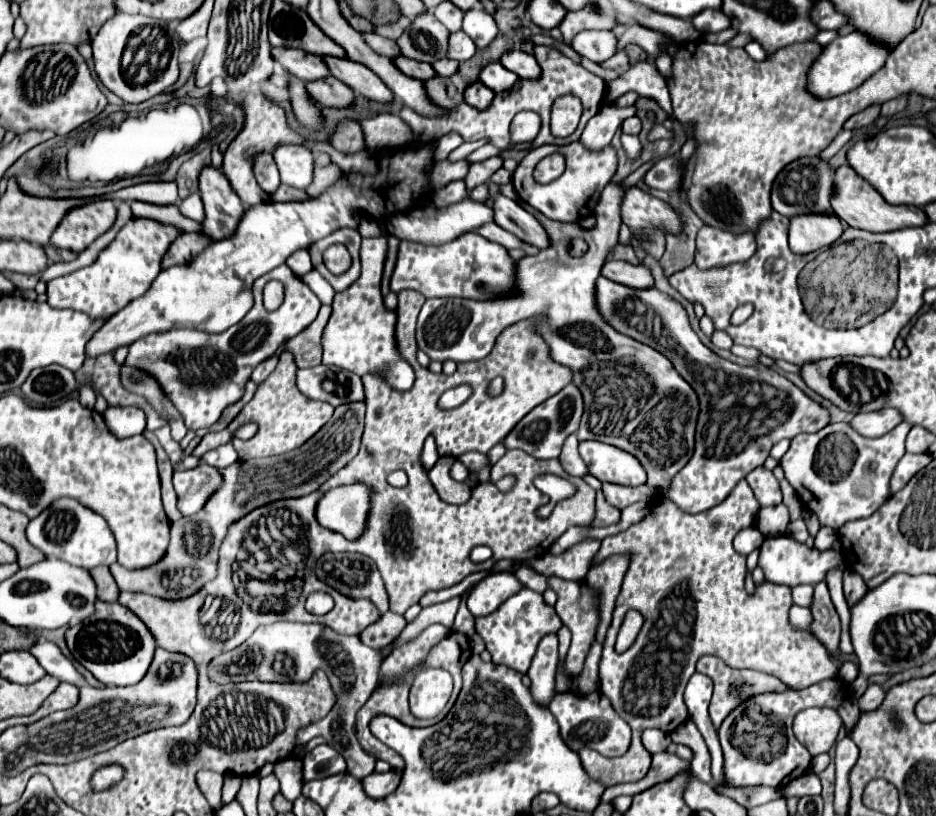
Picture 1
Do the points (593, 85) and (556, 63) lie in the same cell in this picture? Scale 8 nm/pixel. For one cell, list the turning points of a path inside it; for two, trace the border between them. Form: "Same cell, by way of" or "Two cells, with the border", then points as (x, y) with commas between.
Same cell, by way of (588, 75)

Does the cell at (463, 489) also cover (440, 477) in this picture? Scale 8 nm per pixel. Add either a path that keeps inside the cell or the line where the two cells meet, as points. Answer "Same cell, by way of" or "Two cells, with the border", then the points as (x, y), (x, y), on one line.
Same cell, by way of (450, 490)

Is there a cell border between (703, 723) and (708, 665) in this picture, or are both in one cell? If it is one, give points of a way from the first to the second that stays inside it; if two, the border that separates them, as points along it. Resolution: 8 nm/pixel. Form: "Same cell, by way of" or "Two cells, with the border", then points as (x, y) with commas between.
Two cells, with the border (695, 672), (707, 675), (713, 681), (713, 697), (711, 698), (708, 711), (712, 725), (717, 730)

